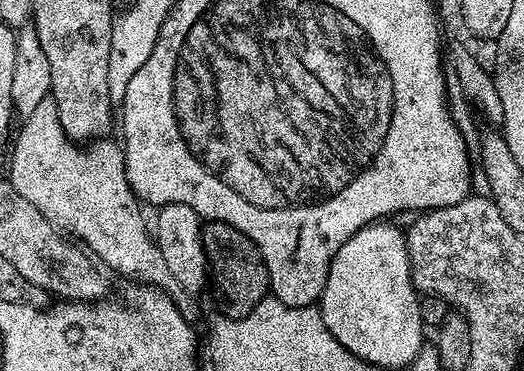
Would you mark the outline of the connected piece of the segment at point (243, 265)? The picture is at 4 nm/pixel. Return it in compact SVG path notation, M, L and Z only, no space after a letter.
M208 222L203 229L203 248L209 264L209 287L215 290L215 299L223 310L220 312L229 319L253 313L271 289L271 273L258 245L241 229L233 229L233 225Z

